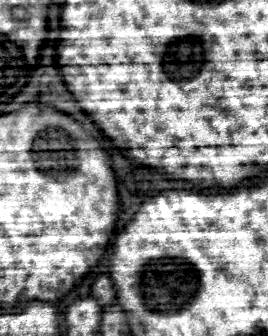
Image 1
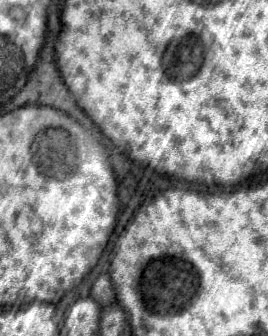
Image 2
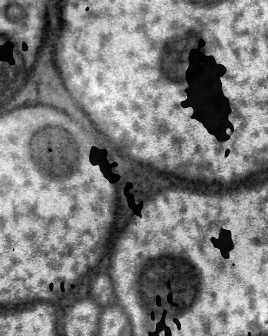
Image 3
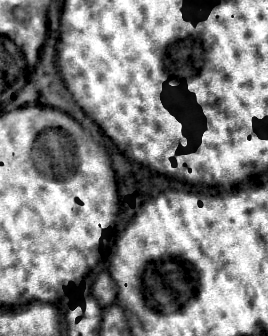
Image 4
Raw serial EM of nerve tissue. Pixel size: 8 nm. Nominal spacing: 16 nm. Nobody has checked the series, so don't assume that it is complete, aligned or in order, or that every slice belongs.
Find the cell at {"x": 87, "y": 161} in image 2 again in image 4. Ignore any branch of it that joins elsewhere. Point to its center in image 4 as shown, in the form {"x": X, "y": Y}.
{"x": 41, "y": 202}

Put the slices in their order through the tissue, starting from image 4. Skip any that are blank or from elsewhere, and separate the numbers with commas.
4, 1, 2, 3

